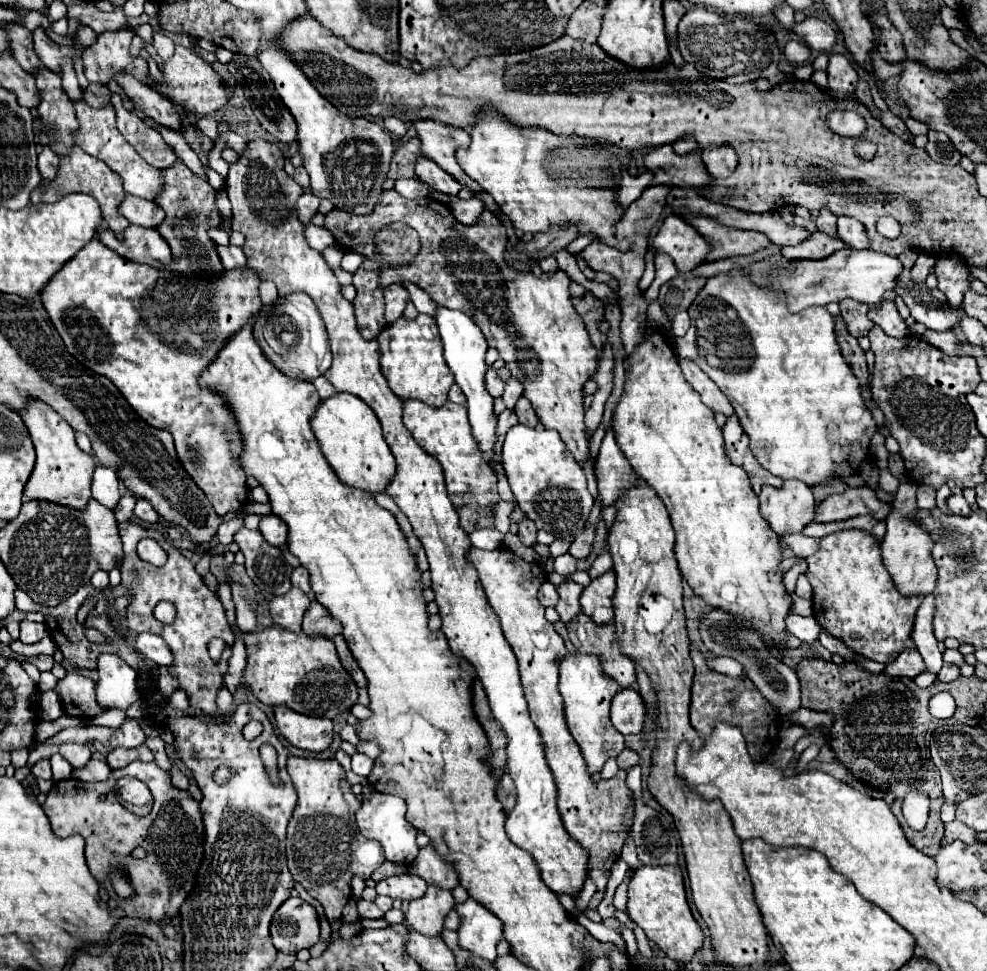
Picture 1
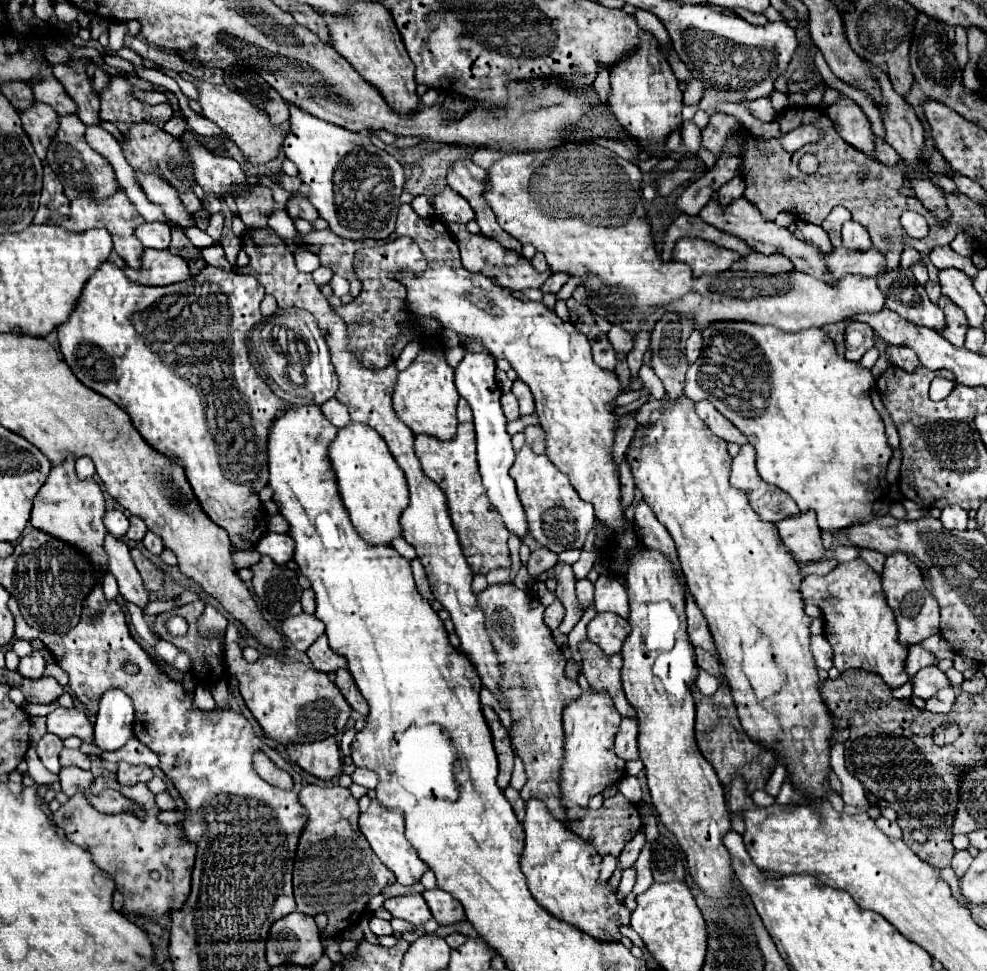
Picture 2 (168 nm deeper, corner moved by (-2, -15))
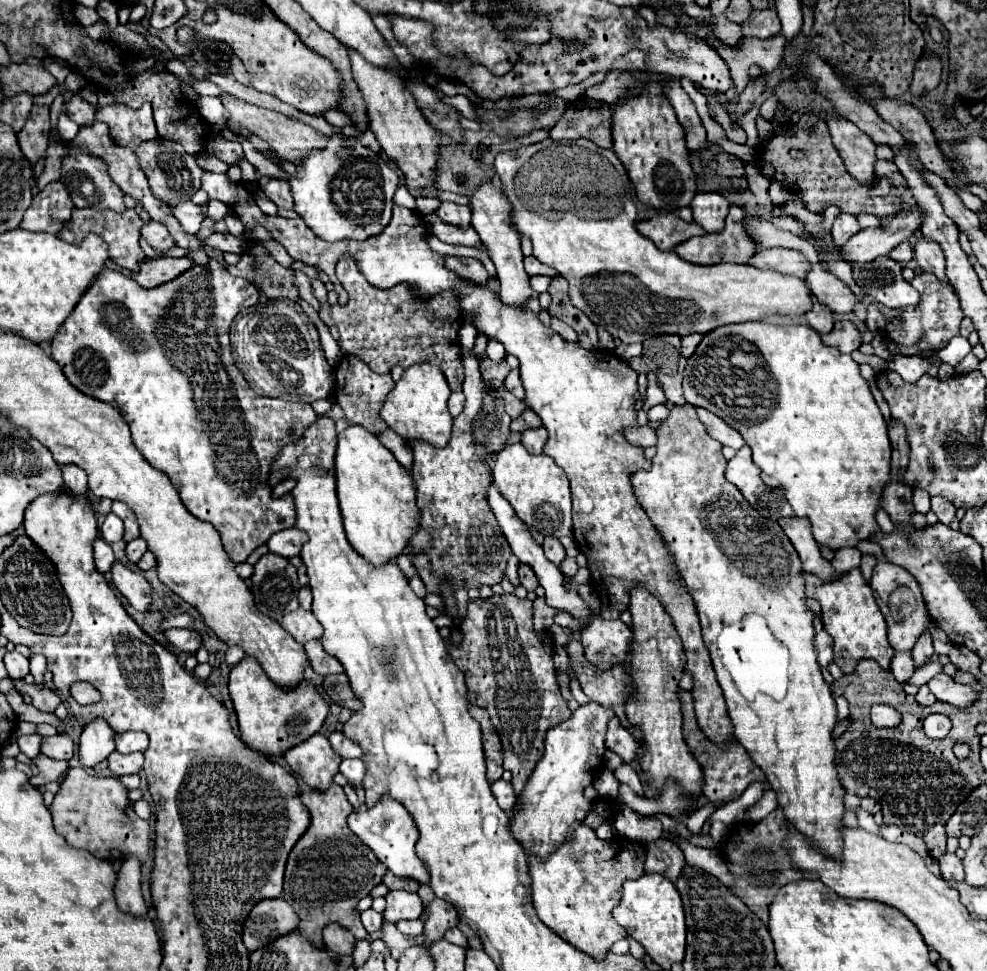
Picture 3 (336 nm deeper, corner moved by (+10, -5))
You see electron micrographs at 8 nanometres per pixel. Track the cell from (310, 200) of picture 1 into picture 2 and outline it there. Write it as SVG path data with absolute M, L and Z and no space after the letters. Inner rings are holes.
M294 194L294 196L288 200L286 210L288 210L290 218L304 218L304 220L308 220L308 222L312 222L312 220L318 218L318 212L316 212L316 208L312 208L312 204L308 202L308 198L298 196L298 194Z

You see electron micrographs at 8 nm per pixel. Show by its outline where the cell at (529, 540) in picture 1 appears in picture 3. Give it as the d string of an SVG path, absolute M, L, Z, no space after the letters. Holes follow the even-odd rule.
M520 564L520 568L518 568L518 578L520 578L520 584L522 584L526 590L536 590L536 586L538 586L536 574L530 570L528 564Z

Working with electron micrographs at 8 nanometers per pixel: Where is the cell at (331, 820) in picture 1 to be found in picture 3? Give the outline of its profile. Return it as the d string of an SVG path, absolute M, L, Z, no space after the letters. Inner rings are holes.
M332 782L324 792L308 790L300 794L300 800L310 812L310 826L288 856L282 898L298 912L300 934L316 948L322 946L322 928L330 922L342 924L362 940L366 938L366 930L356 914L356 904L382 882L386 866L348 828L346 818L352 812L352 804L348 802L342 786Z

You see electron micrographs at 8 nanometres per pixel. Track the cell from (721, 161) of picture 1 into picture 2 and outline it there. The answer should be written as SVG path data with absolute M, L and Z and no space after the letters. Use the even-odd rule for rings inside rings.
M736 176L736 178L732 178L728 184L724 184L724 186L718 190L718 202L720 202L722 206L728 206L728 204L732 204L734 200L742 198L742 194L744 194L744 180L742 180L742 176Z

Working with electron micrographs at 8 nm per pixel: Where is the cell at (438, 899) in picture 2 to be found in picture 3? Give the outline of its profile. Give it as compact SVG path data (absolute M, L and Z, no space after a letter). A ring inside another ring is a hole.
M434 898L428 906L426 906L426 922L424 922L424 932L426 932L426 946L430 946L432 942L436 940L442 940L444 932L452 926L458 924L458 914L456 910L446 902L446 900L440 900L440 898Z

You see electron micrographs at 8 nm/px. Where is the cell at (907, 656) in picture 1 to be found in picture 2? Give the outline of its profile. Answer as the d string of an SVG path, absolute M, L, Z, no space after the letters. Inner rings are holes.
M926 666L924 670L920 670L914 678L912 678L912 684L914 684L914 696L920 696L924 700L932 698L938 690L942 688L948 688L950 686L950 680L948 676L938 668L938 666Z

